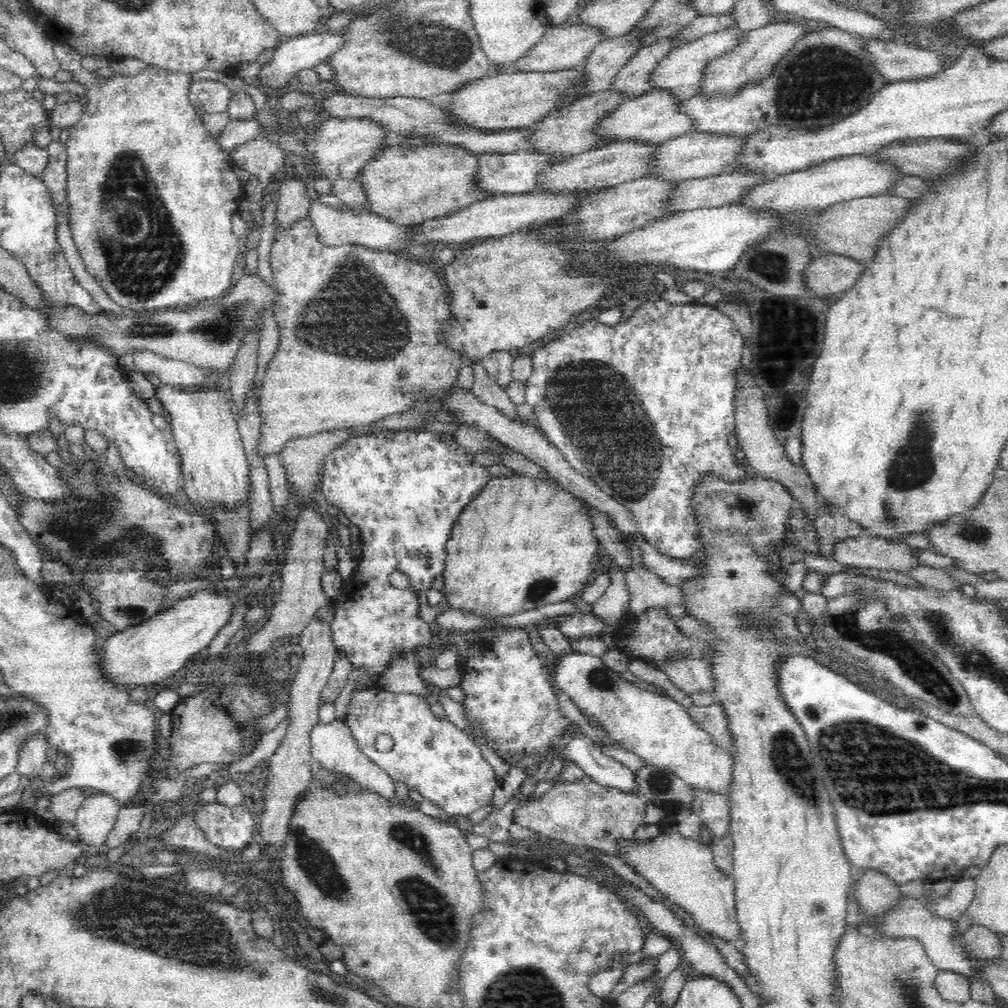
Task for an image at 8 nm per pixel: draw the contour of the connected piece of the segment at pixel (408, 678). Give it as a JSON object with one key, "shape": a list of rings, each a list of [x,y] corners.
{"shape":[[[414,655],[398,657],[392,660],[389,669],[382,674],[376,683],[379,688],[394,694],[412,693],[430,696],[427,683],[420,680]]]}

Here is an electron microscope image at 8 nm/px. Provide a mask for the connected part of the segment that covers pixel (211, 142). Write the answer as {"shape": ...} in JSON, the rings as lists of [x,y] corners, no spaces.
{"shape":[[[56,43],[54,54],[62,70],[68,70],[82,86],[88,91],[88,103],[84,104],[84,114],[80,122],[69,128],[69,137],[65,143],[67,148],[67,191],[69,204],[69,226],[72,239],[79,251],[85,269],[93,276],[107,295],[116,304],[127,312],[134,313],[143,310],[156,310],[157,308],[184,307],[187,304],[196,304],[202,301],[222,297],[231,288],[232,280],[240,268],[240,259],[243,250],[239,246],[239,238],[232,230],[232,216],[239,209],[241,202],[241,182],[238,175],[234,175],[234,164],[230,153],[213,137],[206,128],[201,116],[196,114],[196,106],[190,100],[190,86],[193,78],[185,72],[170,72],[165,68],[148,64],[136,76],[131,74],[112,75],[109,78],[98,78],[94,72],[86,70],[81,63],[81,54],[68,45]]]}

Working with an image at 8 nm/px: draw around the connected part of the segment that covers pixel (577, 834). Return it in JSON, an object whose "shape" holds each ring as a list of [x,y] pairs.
{"shape":[[[588,775],[579,781],[558,782],[539,800],[529,801],[518,807],[513,822],[539,833],[547,839],[575,846],[586,846],[614,856],[616,840],[630,840],[636,828],[643,824],[646,814],[646,798],[636,792],[626,792],[614,786],[602,786]]]}

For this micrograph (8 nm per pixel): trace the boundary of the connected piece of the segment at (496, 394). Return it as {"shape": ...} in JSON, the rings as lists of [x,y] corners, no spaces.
{"shape":[[[472,363],[474,382],[470,392],[488,406],[497,408],[504,416],[516,419],[516,405],[510,400],[508,393],[494,379],[486,375],[486,369],[482,363]]]}

